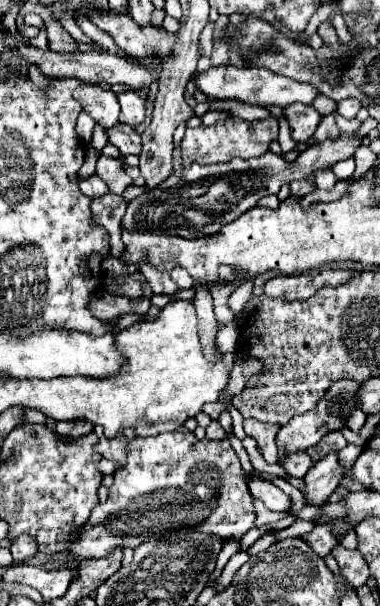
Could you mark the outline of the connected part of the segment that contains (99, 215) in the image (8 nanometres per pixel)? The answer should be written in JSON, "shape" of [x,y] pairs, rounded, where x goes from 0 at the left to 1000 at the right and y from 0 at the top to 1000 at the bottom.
{"shape":[[[300,318],[268,322],[263,328],[242,328],[237,348],[242,348],[242,365],[268,371],[284,381],[295,421],[316,424],[321,411],[326,411],[326,404],[316,398],[316,365],[321,365],[326,348],[332,348],[326,328],[316,322],[300,322]]]}

